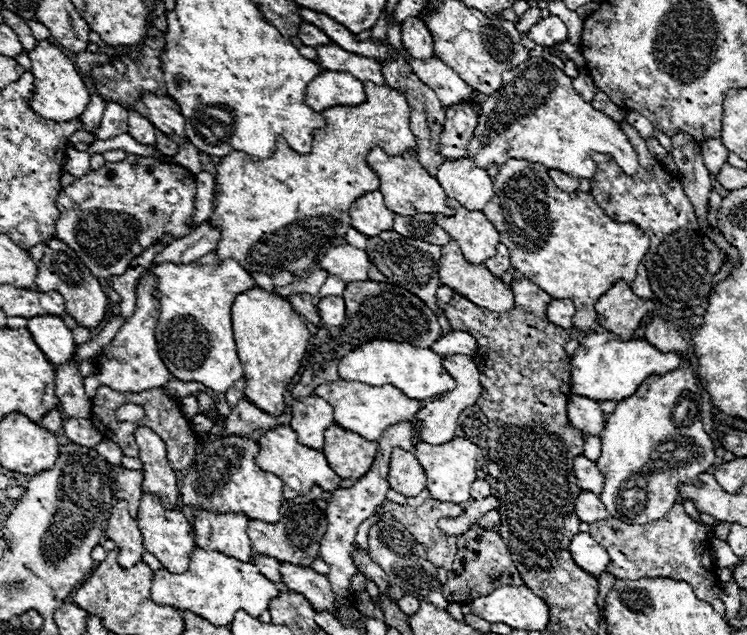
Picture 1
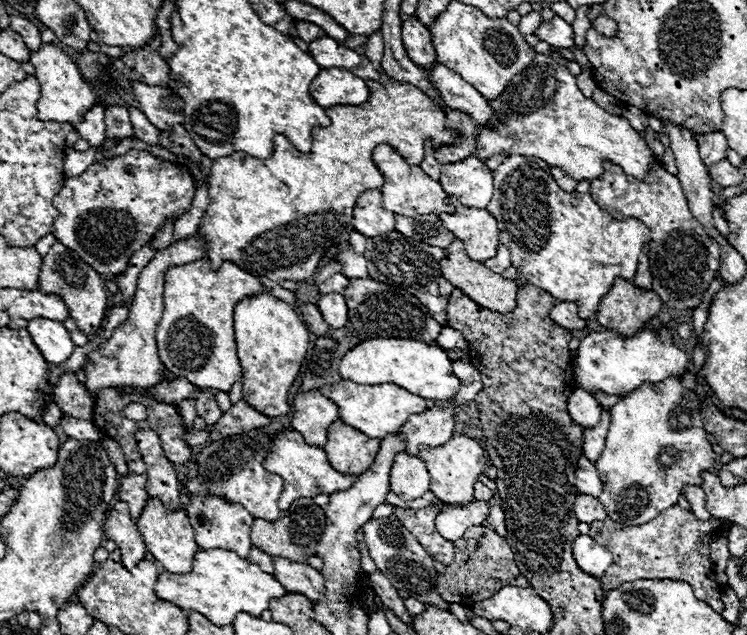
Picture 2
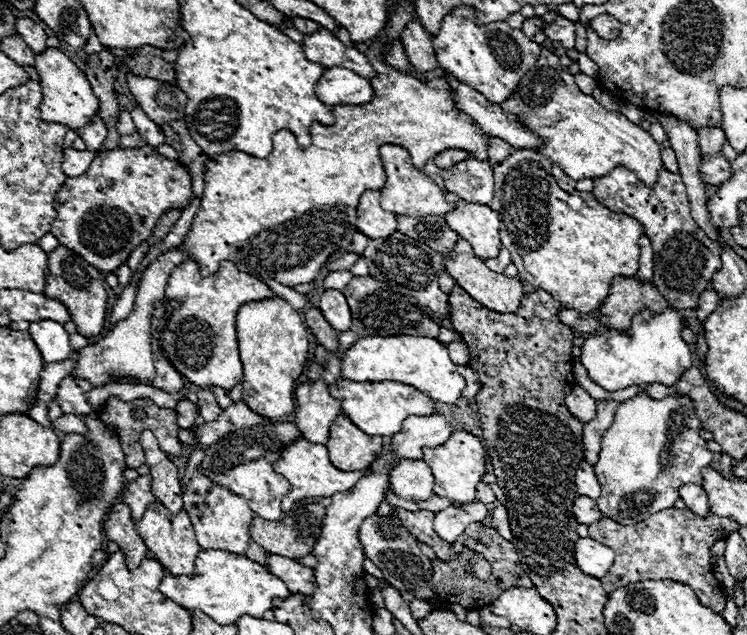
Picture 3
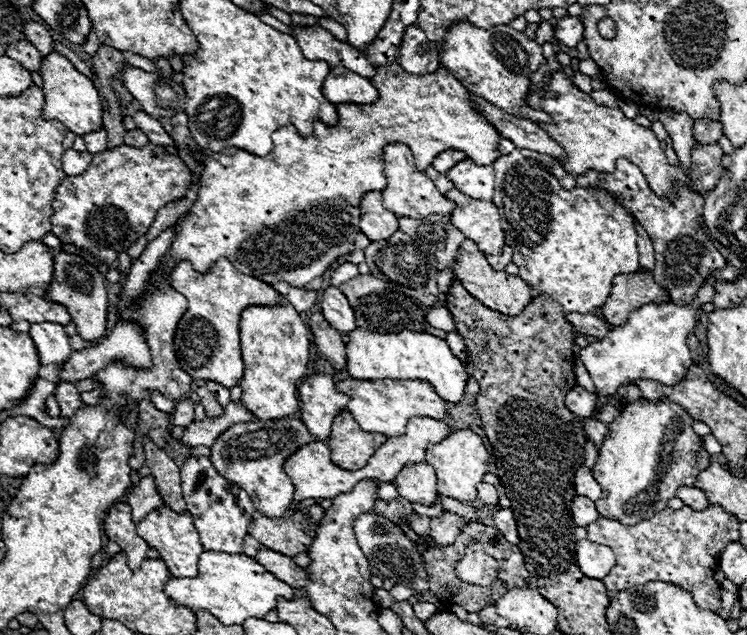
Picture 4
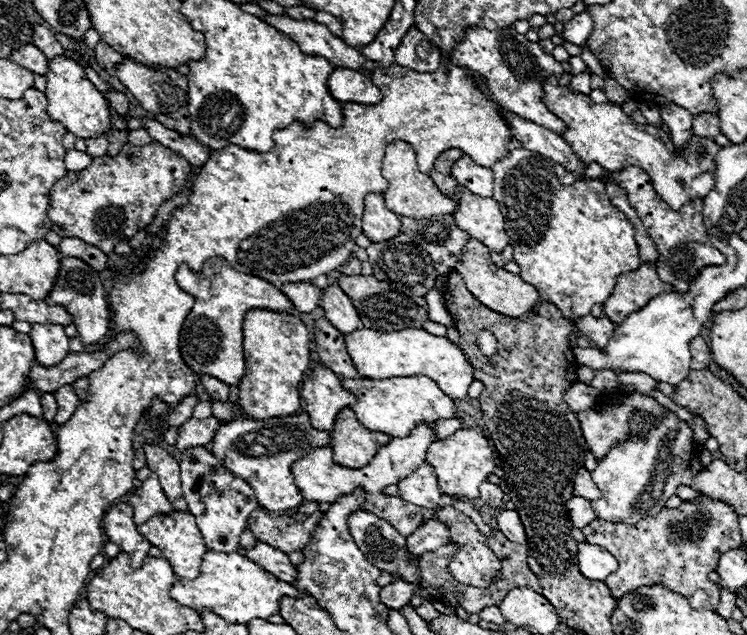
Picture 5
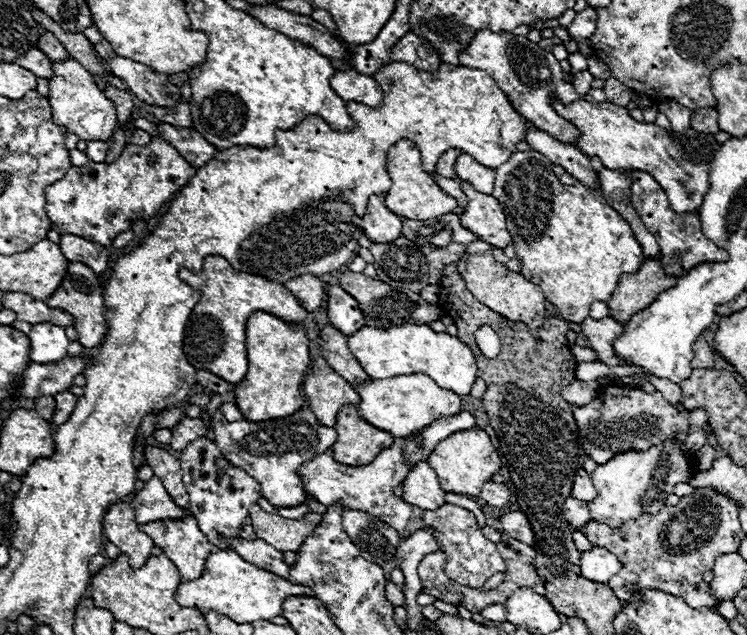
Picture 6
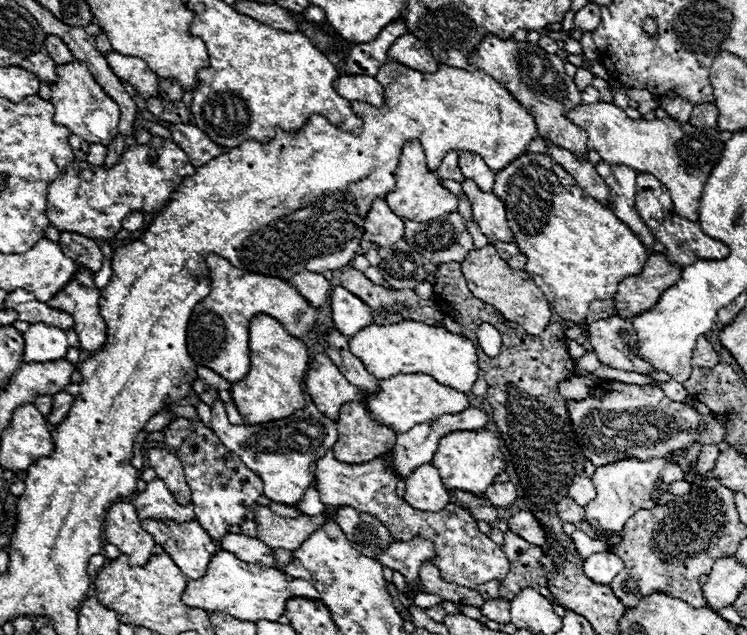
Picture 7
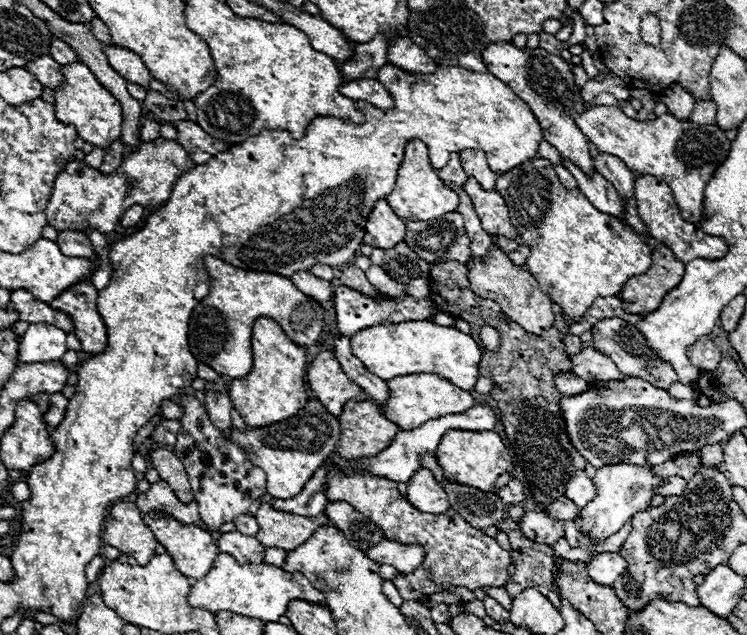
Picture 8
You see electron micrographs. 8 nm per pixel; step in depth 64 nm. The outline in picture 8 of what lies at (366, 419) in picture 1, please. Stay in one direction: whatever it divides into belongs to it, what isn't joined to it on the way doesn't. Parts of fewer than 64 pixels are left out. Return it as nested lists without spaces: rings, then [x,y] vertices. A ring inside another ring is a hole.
[[[410,374],[410,376],[396,376],[386,382],[388,386],[388,402],[378,406],[384,418],[392,420],[400,430],[412,430],[428,420],[436,420],[446,414],[460,414],[474,406],[474,398],[470,392],[456,388],[452,382],[436,376],[436,374]]]

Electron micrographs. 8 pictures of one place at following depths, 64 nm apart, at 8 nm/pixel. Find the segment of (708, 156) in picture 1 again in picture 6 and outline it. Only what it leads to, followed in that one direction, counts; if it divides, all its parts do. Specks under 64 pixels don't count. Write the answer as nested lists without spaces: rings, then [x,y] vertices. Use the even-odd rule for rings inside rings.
[[[698,108],[696,112],[692,112],[692,122],[690,126],[696,132],[706,132],[706,134],[718,134],[718,112],[716,108]]]

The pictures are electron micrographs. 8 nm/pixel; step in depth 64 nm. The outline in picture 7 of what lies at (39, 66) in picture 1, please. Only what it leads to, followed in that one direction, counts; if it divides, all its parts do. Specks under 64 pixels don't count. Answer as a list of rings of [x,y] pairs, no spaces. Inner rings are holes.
[[[74,60],[68,64],[56,66],[58,80],[50,84],[50,102],[54,104],[54,122],[60,126],[66,126],[72,134],[80,136],[86,142],[98,142],[98,144],[110,144],[114,136],[118,134],[118,116],[120,108],[118,104],[100,88],[100,84],[94,80],[86,64]]]

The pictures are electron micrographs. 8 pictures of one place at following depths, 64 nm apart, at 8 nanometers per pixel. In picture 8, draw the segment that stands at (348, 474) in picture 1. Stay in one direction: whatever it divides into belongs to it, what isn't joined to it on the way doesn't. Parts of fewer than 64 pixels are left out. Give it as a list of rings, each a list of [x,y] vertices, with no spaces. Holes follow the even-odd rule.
[[[348,400],[344,404],[338,420],[340,420],[340,440],[336,444],[336,454],[344,460],[372,458],[372,456],[380,454],[382,450],[386,450],[392,444],[392,440],[398,432],[398,426],[382,416],[382,412],[378,410],[374,400],[364,400],[364,402]]]

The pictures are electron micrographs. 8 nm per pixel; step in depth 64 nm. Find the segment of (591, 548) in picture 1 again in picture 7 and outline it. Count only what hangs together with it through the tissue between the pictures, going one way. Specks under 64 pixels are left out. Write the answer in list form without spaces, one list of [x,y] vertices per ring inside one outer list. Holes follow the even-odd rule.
[[[596,552],[582,562],[582,568],[596,584],[610,584],[612,578],[624,570],[624,562],[612,552]]]

